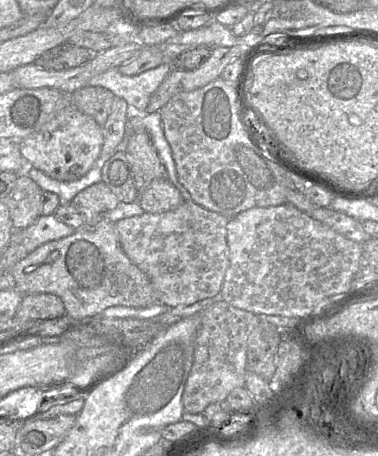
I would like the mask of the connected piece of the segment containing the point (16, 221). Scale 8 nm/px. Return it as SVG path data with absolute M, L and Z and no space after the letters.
M19 175L15 187L4 200L14 230L25 229L42 216L42 195L42 189L34 180L27 175Z

